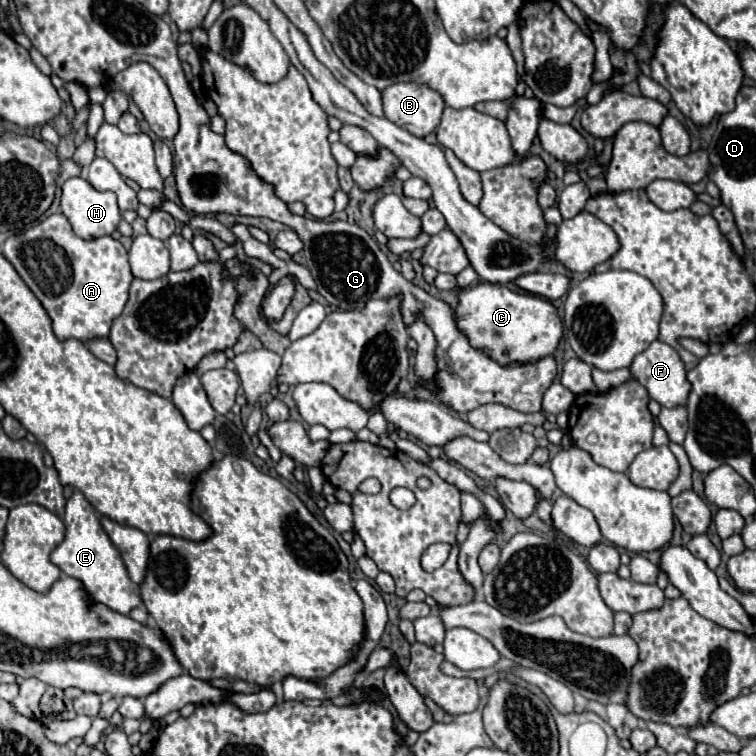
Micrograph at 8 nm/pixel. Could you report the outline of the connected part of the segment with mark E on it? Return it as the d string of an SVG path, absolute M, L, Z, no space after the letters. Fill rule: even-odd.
M74 491L66 503L66 537L64 541L50 553L50 561L60 567L62 573L80 579L92 601L108 605L112 611L128 615L134 607L140 607L138 587L130 581L124 561L118 549L110 543L110 537L100 525L100 519L94 515L96 509L86 501L80 491Z

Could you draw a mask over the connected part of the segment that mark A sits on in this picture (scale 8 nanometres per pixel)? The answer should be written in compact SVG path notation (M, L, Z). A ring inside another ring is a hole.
M56 213L8 237L2 245L2 253L48 311L60 341L70 337L80 341L108 337L112 321L122 313L128 301L128 287L134 279L128 253L120 241L112 237L84 241L72 231L68 219Z

